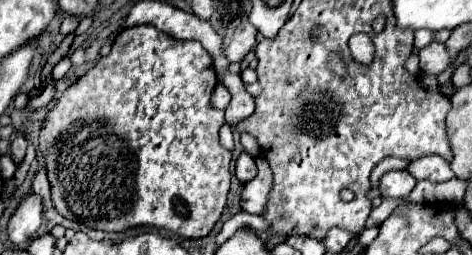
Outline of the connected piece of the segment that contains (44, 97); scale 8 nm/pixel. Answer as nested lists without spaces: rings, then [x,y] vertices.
[[[52,76],[47,79],[44,87],[46,88],[42,90],[38,96],[29,100],[28,106],[26,108],[27,110],[36,110],[38,108],[46,106],[50,100],[53,100],[55,81]]]

